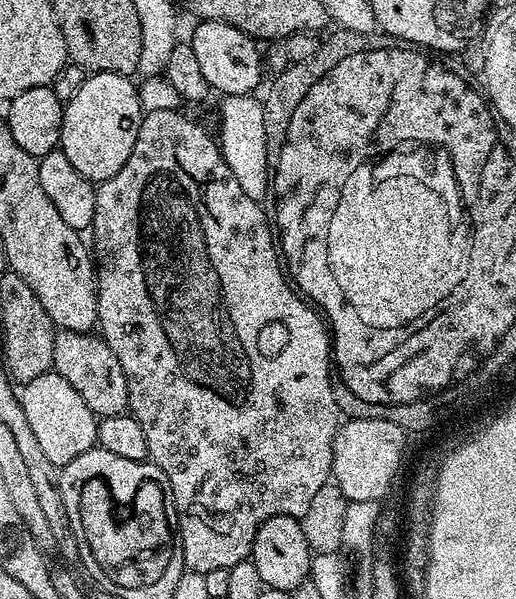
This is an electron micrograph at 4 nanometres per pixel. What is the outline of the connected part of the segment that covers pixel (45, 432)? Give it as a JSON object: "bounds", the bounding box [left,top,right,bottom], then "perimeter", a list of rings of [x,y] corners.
{"bounds":[18,371,97,465],"perimeter":[[[50,371],[34,378],[34,382],[19,389],[18,395],[26,414],[26,422],[30,422],[34,438],[38,438],[40,449],[46,453],[46,458],[50,458],[52,464],[66,465],[78,458],[78,454],[86,454],[86,450],[96,444],[97,415],[82,400],[82,395],[57,372]]]}

